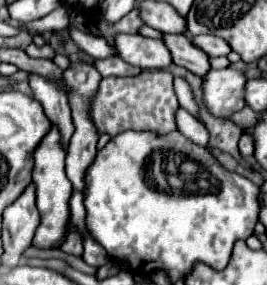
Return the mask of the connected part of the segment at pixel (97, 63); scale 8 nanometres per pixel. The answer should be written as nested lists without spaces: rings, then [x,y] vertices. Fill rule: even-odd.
[[[110,56],[104,60],[94,60],[94,68],[102,76],[138,76],[142,68],[124,62],[120,56]]]

